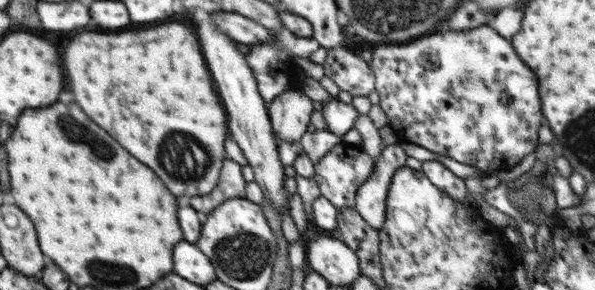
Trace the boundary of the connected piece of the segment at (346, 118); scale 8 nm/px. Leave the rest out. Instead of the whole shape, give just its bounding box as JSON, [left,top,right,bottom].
[322,97,360,137]

